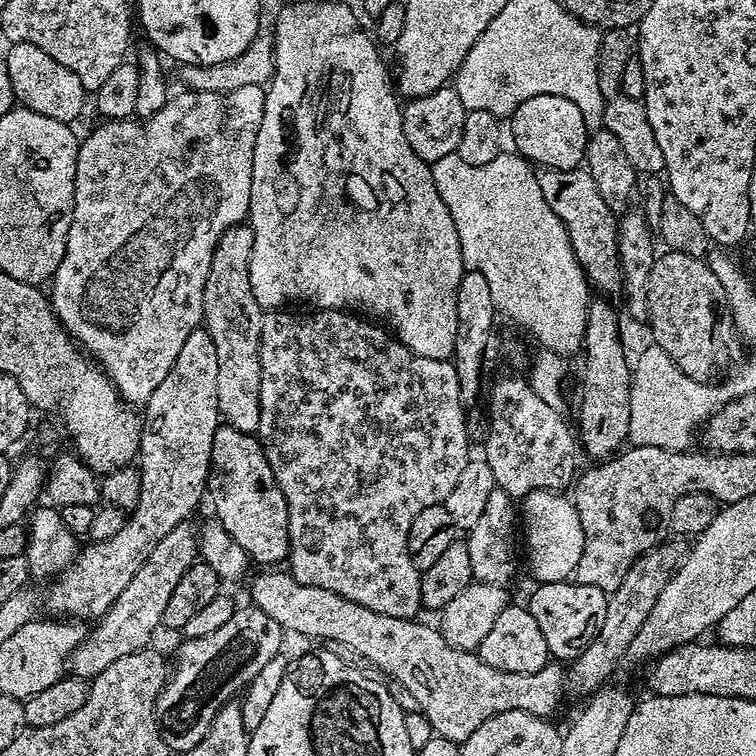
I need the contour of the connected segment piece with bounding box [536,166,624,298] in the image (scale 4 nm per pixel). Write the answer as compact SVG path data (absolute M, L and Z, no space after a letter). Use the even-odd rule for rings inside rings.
M587 167L571 168L563 172L553 168L540 168L536 172L538 190L542 190L542 198L546 198L546 206L558 214L562 226L566 226L566 234L570 238L570 246L578 258L589 285L596 288L597 293L605 297L620 296L624 287L624 275L620 269L618 254L618 216L606 206L606 198L598 194L598 185L590 178Z

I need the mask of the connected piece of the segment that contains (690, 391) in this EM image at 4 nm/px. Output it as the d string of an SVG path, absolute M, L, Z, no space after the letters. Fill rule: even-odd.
M655 346L635 357L632 368L632 393L630 394L630 430L627 443L632 446L658 446L673 450L689 447L692 431L699 429L707 417L717 411L716 396L711 383L700 384L694 378L682 374L678 366Z

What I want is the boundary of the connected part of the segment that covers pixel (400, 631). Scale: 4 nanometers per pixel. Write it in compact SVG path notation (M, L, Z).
M264 570L261 576L256 576L252 580L252 600L251 603L255 607L262 610L262 614L270 614L270 618L274 618L274 622L278 622L278 626L283 628L285 633L292 634L297 632L300 636L309 636L312 640L333 640L336 644L345 644L352 652L357 652L364 660L369 660L376 668L381 668L386 675L389 676L389 681L397 680L410 695L416 699L415 707L424 713L425 718L430 722L433 733L435 735L446 738L447 740L455 740L462 742L466 738L470 738L470 734L474 734L474 730L478 730L478 726L482 726L482 722L486 722L490 718L494 718L494 714L506 714L506 710L526 710L535 716L545 718L551 717L552 711L560 704L560 699L566 696L566 672L559 663L550 662L542 670L538 670L534 674L514 674L506 670L494 670L494 666L488 666L486 662L482 662L482 658L475 651L466 648L455 648L446 642L446 638L435 627L432 628L428 624L419 624L419 619L413 618L403 620L402 618L390 618L386 614L378 614L374 610L366 610L366 606L358 606L354 602L350 602L346 598L342 598L338 594L334 594L334 590L322 590L322 586L310 586L303 584L294 579L291 571L283 570L284 572L276 572L280 570Z

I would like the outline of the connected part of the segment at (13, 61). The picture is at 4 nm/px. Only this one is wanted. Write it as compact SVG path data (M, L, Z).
M30 42L9 43L8 53L3 53L6 70L10 74L12 95L23 107L34 110L38 114L46 114L46 118L54 118L58 122L71 125L84 112L86 93L78 74L66 70L62 62L54 62L46 50L38 50L38 46L30 46Z

